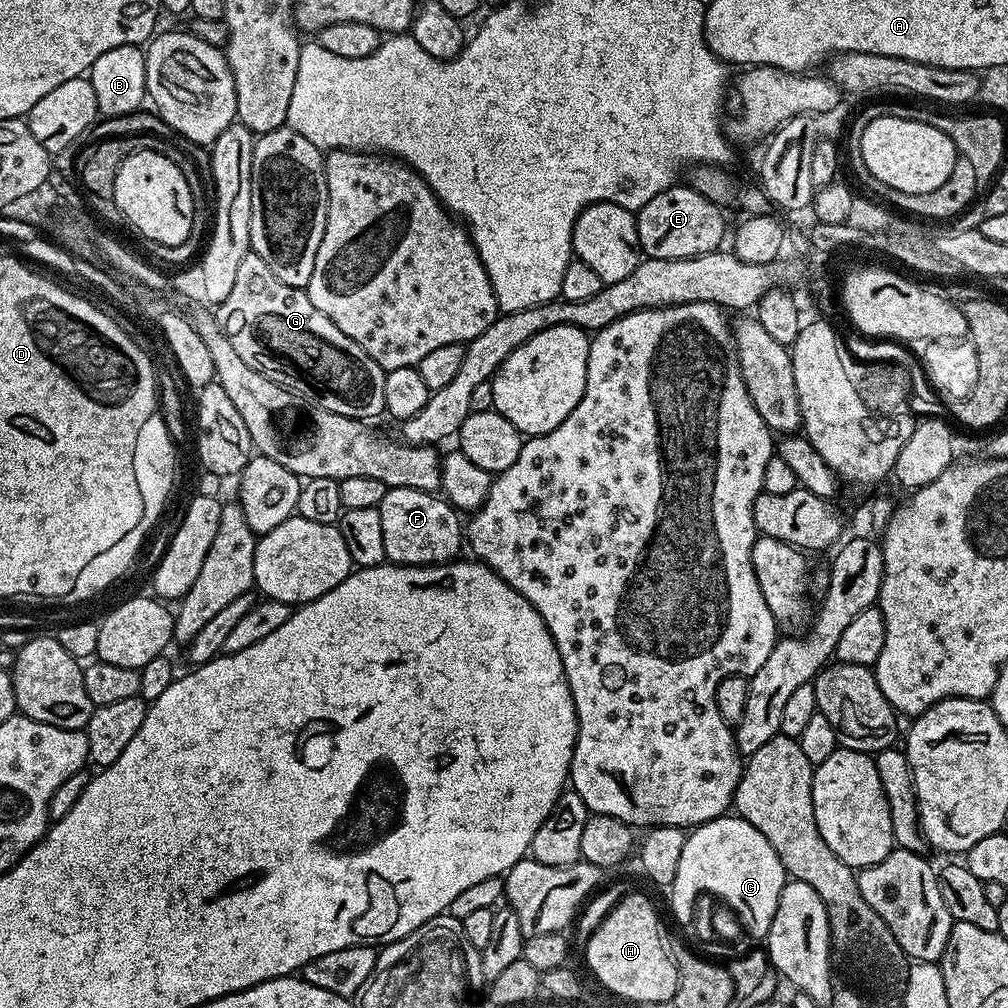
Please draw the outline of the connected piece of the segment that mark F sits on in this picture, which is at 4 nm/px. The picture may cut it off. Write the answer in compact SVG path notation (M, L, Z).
M389 488L380 503L382 543L393 564L447 564L461 555L460 543L466 540L461 513L443 495L406 488Z

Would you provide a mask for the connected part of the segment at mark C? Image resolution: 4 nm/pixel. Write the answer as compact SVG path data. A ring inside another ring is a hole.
M725 814L705 824L698 824L687 833L682 858L678 862L678 874L674 874L674 882L670 885L670 912L673 917L688 916L688 904L692 904L696 888L712 888L712 892L720 892L720 896L732 900L732 904L740 908L744 924L756 932L756 941L760 942L767 937L770 922L774 922L778 894L782 894L785 879L782 862L764 835L741 816Z

